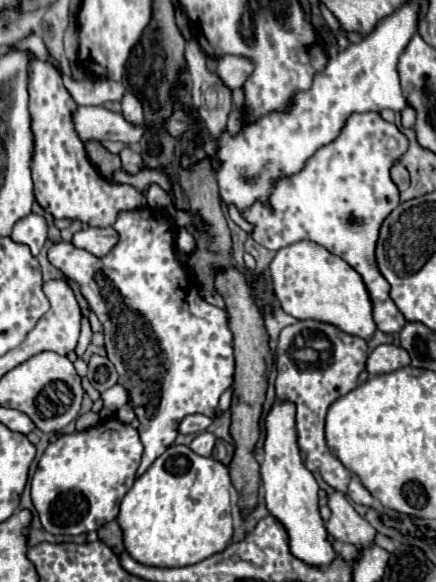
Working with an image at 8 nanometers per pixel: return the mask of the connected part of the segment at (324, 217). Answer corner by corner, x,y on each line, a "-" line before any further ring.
379,113
353,115
349,117
345,131
341,131
341,135
333,143
321,147
313,155
313,159
309,159
309,163
303,167
301,173
289,179
277,181
277,187
269,197
269,207
255,203
253,207
243,211
243,217
255,225
255,231
251,233
251,237
267,249
277,251
301,239
311,239
321,247
325,247
327,251
331,251
333,255
347,261
363,277
373,301
373,319
377,323
377,329
383,333
399,333
407,323
401,311
391,301
389,283
377,271
377,263
375,263
375,243
377,243
377,231
381,227
381,219
385,219
385,215
389,215
389,211
393,211
393,207
397,207
399,203
399,189
393,183
389,169
395,161
401,159
401,155
405,153
405,147
407,147
405,135
393,123
383,121

